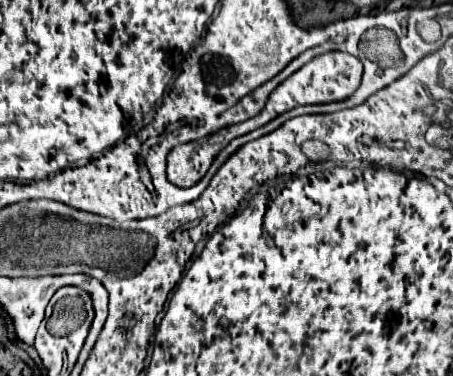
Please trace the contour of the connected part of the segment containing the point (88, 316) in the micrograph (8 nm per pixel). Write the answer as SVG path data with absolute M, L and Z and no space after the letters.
M76 286L60 288L54 298L60 298L54 304L54 318L50 318L48 334L88 334L94 320L94 310L90 296Z

